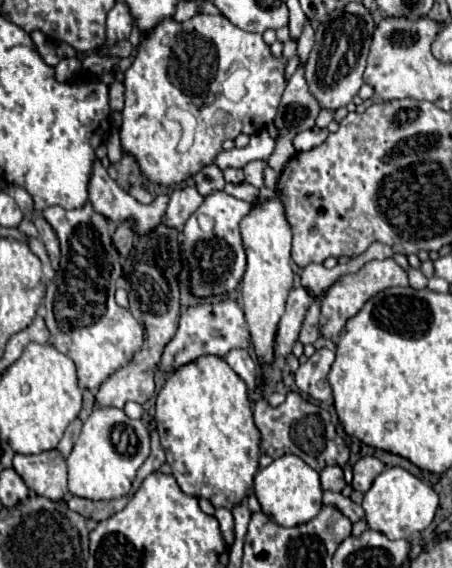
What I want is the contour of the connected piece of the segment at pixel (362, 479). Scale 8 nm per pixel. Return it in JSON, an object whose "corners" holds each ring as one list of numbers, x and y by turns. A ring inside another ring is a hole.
{"corners":[[364,456,360,458,356,464,354,464,354,480,352,480,352,486,354,490,360,490,360,492,366,492,374,478,384,470,384,462,378,460,376,456]]}

